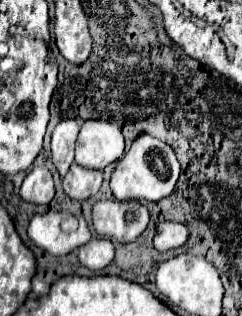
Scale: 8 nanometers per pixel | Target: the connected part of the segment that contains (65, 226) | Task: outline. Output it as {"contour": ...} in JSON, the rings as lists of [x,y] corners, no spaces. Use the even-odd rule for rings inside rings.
{"contour":[[[70,212],[36,214],[28,224],[28,236],[52,256],[66,256],[92,238],[86,220],[82,216],[78,220]]]}

